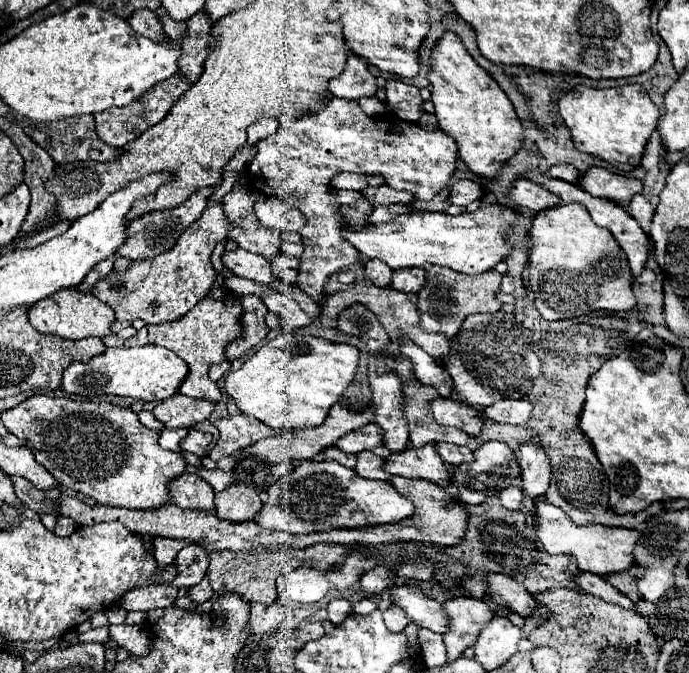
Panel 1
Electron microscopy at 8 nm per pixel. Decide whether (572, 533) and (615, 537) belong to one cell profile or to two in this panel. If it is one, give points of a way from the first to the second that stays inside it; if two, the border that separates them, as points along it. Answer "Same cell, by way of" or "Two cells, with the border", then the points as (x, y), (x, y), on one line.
Same cell, by way of (594, 535)

